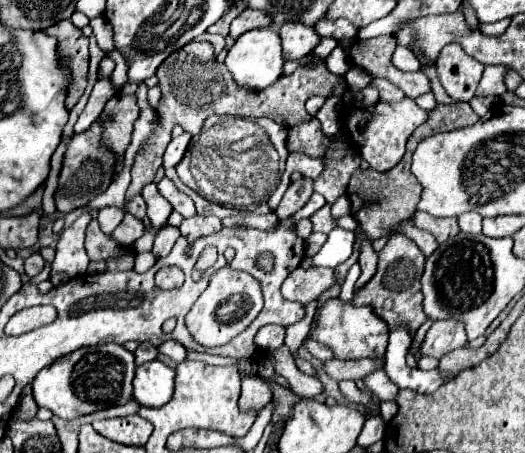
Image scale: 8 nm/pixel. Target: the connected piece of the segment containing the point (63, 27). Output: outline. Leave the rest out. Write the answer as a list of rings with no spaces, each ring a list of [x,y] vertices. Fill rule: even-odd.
[[[70,19],[60,21],[46,29],[48,35],[58,37],[58,45],[64,45],[62,61],[64,67],[72,71],[74,83],[66,97],[66,109],[70,111],[86,89],[86,75],[88,75],[88,39],[84,37],[82,29],[78,29]]]

